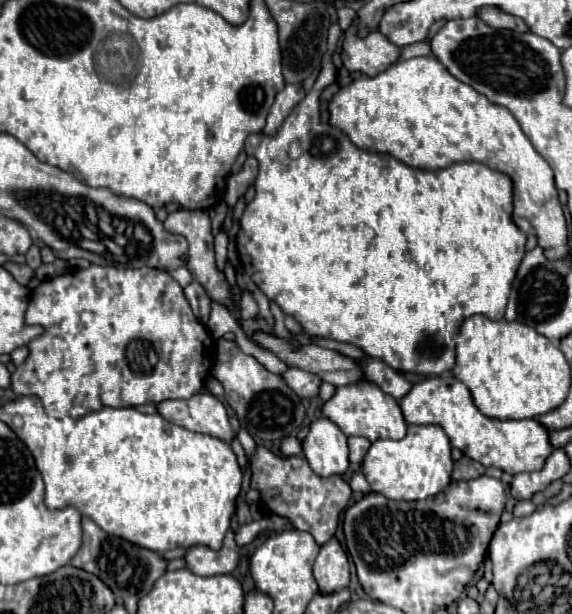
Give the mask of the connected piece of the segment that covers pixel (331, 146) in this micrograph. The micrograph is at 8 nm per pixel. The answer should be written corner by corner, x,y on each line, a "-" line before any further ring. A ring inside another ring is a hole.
334,23
328,31
328,51
322,59
322,69
320,75
312,87
310,93
306,93
302,103
284,119
282,127
278,129
276,135
264,135
264,133
252,133
246,139
244,151
248,155
254,155
260,163
260,173
256,177
256,195
254,199
246,205
244,215
240,217
240,231
236,235
236,247
238,247
238,257
244,265
244,271
252,277
252,281
262,289
262,293
274,301
284,315
292,315
302,329
312,335
312,337
324,337
324,339
334,339
334,341
344,341
360,347
366,355
384,361
392,369
400,373
418,373
418,375
442,375
450,373
454,367
456,359
456,331
460,323
470,317
470,315
486,315
492,321
498,321
504,317
506,311
506,301
510,295
512,279
516,277
516,269
520,265
520,259
524,257
524,245
526,245
526,233
520,231
512,223
512,181
484,163
476,161
462,161
454,163
446,169
436,169
436,171
424,171
424,169
414,169
404,165
402,161
394,159
388,154
370,153
364,149
358,149
346,133
342,133
338,127
332,127
330,123
320,121
320,93
324,87
336,81
336,69
332,63
332,55
338,47
338,41
342,37
340,25
-
292,145
302,147
302,155
292,159

